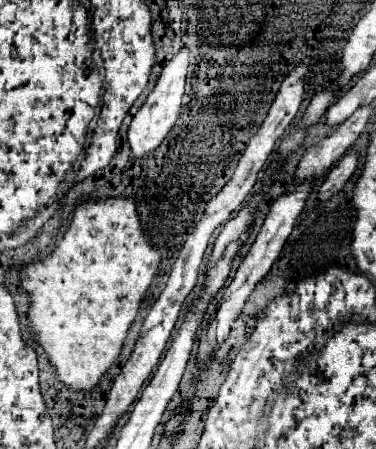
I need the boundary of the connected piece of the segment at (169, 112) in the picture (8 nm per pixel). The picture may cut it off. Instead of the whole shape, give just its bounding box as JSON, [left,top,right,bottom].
[128,48,188,160]

